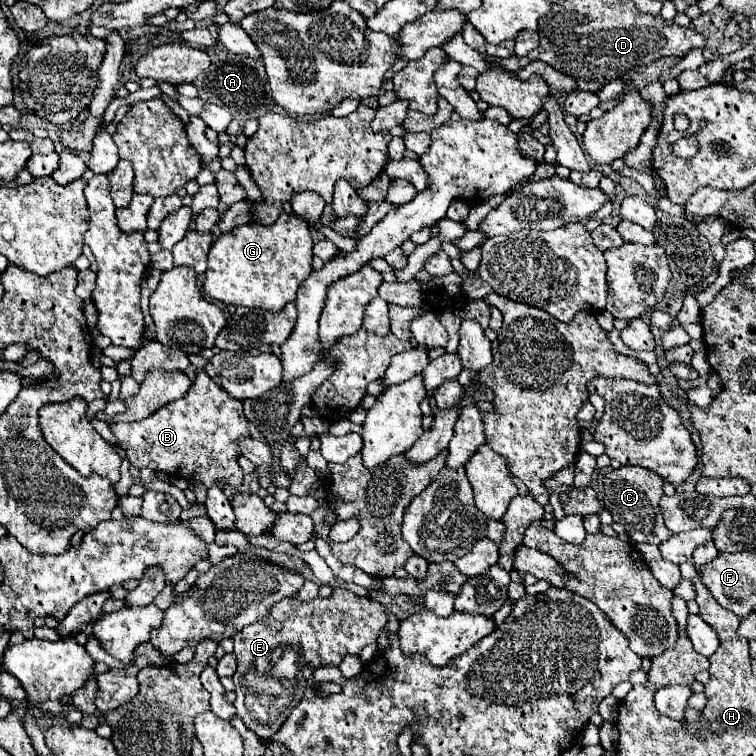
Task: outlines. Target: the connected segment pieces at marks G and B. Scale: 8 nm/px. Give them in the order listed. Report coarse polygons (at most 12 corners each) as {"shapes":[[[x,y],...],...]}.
{"shapes":[[[295,214],[221,234],[205,294],[279,312],[313,270]],[[199,368],[111,432],[131,466],[239,488],[243,404]]]}

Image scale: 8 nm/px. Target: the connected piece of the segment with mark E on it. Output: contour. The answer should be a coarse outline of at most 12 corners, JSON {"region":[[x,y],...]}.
{"region":[[285,598],[235,640],[235,708],[269,746],[311,670],[373,644],[385,606]]}

